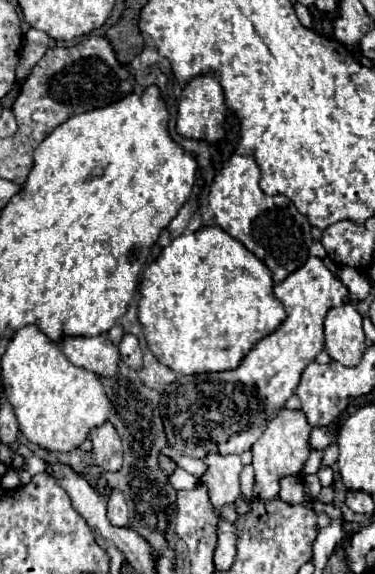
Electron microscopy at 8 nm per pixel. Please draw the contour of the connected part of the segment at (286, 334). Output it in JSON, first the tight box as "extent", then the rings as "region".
{"extent":[159,258,347,458],"region":[[[309,258],[303,268],[273,288],[275,298],[285,308],[285,320],[279,328],[261,338],[235,370],[209,372],[195,376],[177,376],[159,402],[159,412],[169,446],[191,458],[205,458],[209,452],[243,454],[267,428],[267,420],[295,392],[303,370],[323,350],[321,332],[329,308],[347,302],[347,288],[335,278],[321,258]]]}

